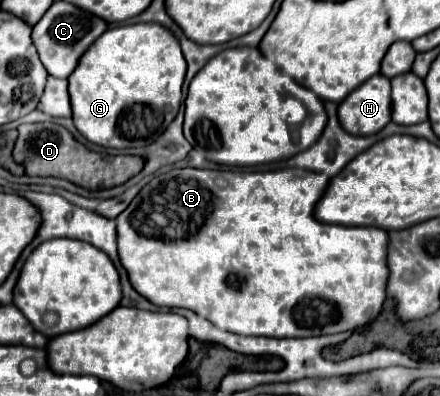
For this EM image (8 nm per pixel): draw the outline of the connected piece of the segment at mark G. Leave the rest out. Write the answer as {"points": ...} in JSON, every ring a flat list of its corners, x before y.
{"points":[[158,23,120,25,104,31,70,75,76,129,94,145,128,149,156,141,178,115,186,61,178,39]]}

